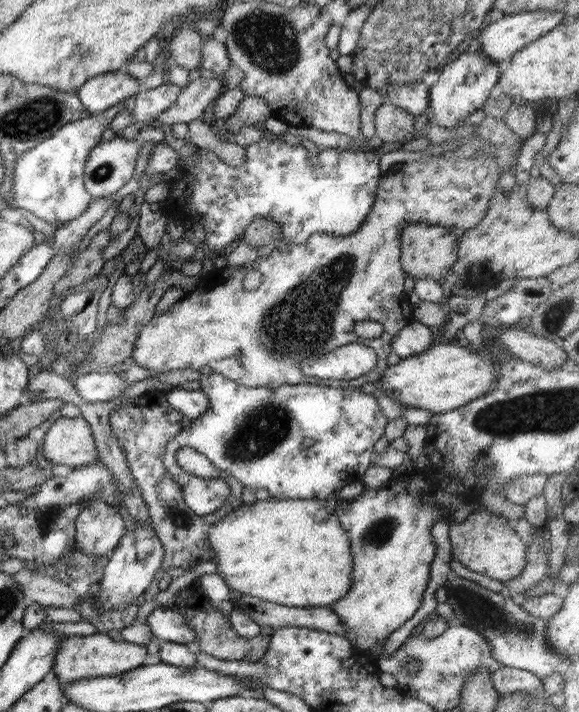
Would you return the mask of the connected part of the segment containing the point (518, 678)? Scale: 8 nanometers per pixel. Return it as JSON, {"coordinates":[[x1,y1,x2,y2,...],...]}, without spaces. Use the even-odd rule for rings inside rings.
{"coordinates":[[503,666,497,671,489,672,489,677,501,696,513,692,543,696,543,681,531,672]]}

